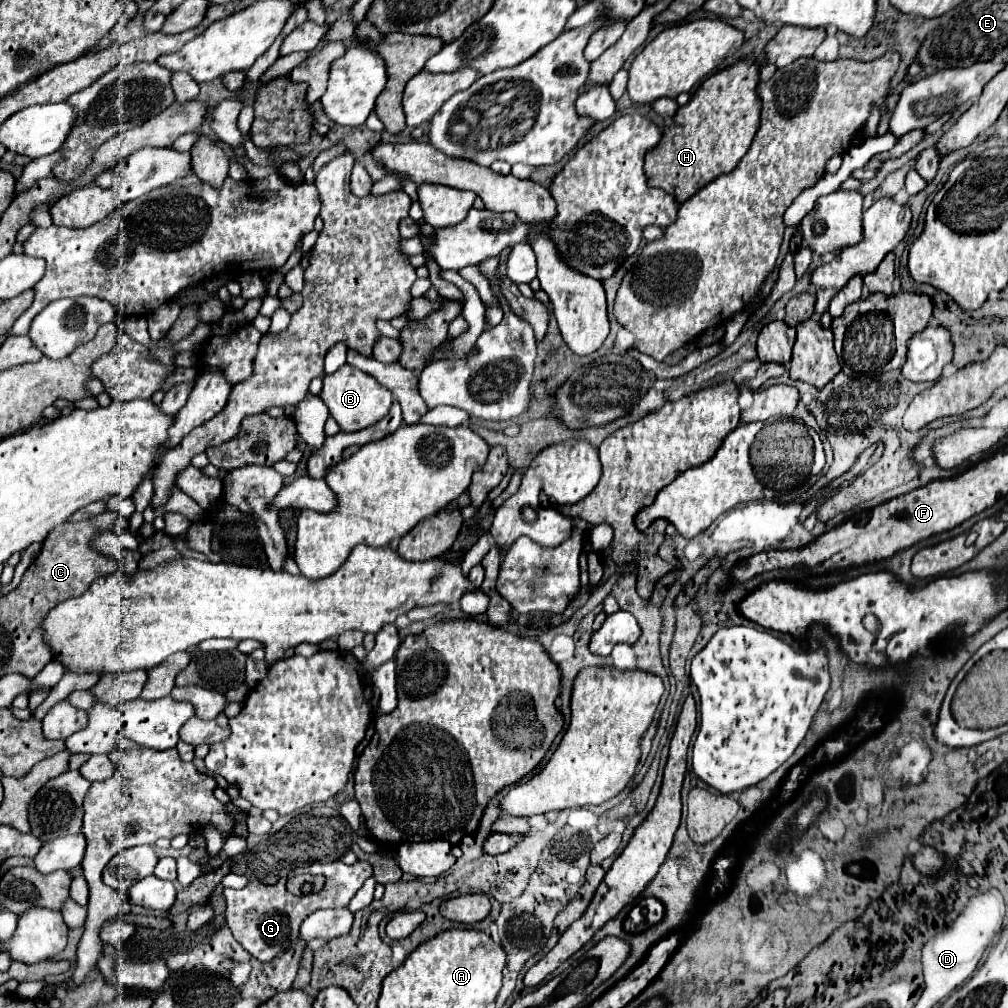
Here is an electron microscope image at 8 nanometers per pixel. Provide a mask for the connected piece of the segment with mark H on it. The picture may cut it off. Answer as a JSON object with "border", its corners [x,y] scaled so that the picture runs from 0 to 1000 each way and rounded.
{"border":[[[745,58],[731,60],[727,65],[703,75],[684,103],[672,109],[668,123],[658,127],[658,137],[652,147],[644,149],[640,157],[644,183],[680,200],[707,177],[723,173],[741,153],[753,127],[755,97],[751,95],[751,85],[753,63]]]}

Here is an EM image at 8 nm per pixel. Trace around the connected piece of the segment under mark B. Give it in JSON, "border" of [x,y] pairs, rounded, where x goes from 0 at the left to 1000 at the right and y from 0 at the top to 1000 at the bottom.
{"border":[[[346,361],[338,363],[332,371],[326,371],[320,375],[320,387],[316,393],[326,405],[328,413],[338,423],[338,427],[342,429],[354,429],[354,427],[366,425],[368,421],[374,421],[374,417],[386,411],[390,403],[390,391],[382,383],[378,383],[368,371],[354,367]]]}

